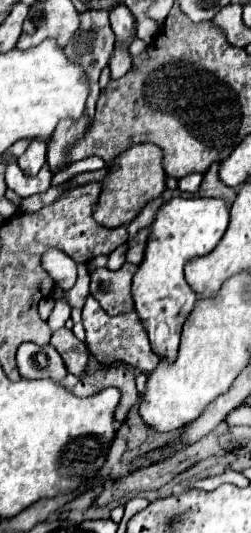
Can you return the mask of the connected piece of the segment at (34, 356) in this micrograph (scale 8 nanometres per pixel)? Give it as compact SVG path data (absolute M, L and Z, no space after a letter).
M25 342L17 350L17 366L23 378L51 378L63 380L67 376L67 368L63 358L51 344L37 346L33 342Z

